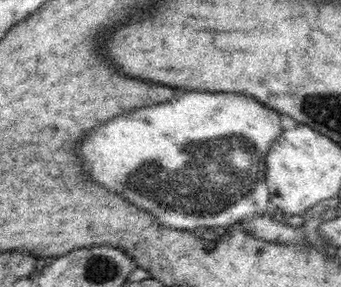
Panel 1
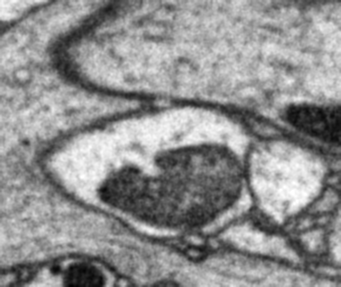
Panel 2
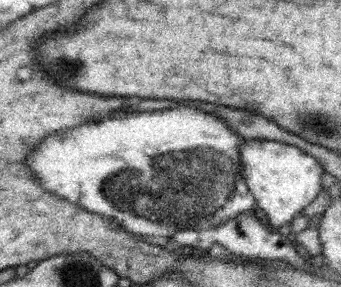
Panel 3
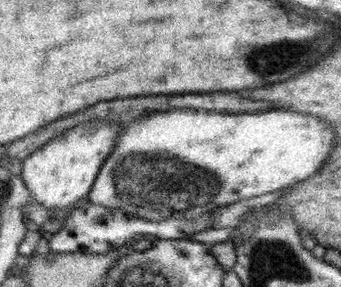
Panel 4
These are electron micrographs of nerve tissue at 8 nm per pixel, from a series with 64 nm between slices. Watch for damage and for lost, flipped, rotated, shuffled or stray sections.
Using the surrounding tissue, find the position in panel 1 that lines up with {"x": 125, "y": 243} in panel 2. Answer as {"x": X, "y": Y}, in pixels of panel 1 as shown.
{"x": 140, "y": 232}

